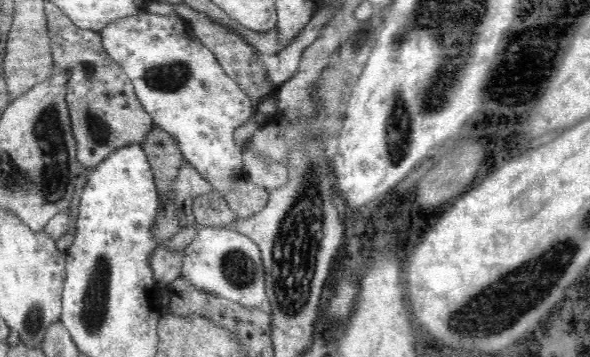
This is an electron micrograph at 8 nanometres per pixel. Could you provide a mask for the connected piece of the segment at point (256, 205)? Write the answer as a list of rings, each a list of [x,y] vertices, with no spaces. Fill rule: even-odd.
[[[246,174],[237,179],[230,189],[223,198],[238,219],[248,219],[263,210],[270,196],[265,188],[255,185]]]

